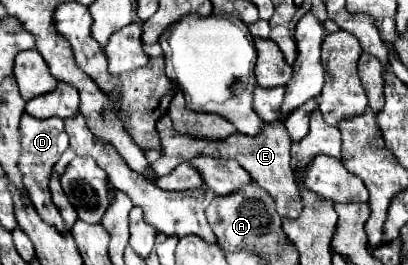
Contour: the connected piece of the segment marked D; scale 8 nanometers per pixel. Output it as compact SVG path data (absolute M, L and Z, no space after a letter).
M24 113L22 121L20 121L20 159L18 159L18 169L22 173L22 183L30 195L30 201L34 203L38 215L50 223L56 225L56 229L60 229L64 235L70 235L68 229L64 229L64 221L60 217L58 207L52 201L50 195L50 177L52 177L52 167L56 165L56 161L60 159L60 155L68 149L68 135L64 133L64 123L60 117L50 117L50 119L36 119L28 113Z

